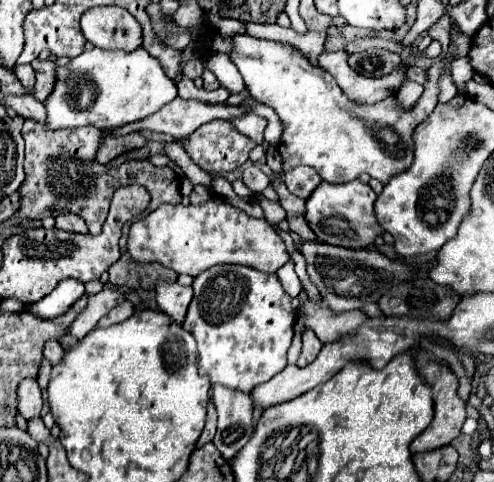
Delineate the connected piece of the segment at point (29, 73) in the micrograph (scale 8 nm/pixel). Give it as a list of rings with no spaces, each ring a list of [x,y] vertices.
[[[30,64],[28,66],[16,66],[14,68],[14,72],[16,72],[16,76],[18,76],[18,80],[22,80],[22,84],[24,84],[24,88],[34,88],[34,80],[36,80],[36,72],[30,68]]]

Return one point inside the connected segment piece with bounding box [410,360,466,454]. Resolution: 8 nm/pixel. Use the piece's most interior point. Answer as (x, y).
(449, 409)

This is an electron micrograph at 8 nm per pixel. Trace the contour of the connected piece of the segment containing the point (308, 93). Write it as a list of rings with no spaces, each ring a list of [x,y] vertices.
[[[452,20],[450,44],[456,48],[456,52],[450,60],[438,58],[426,70],[424,92],[412,108],[402,108],[396,100],[396,94],[376,104],[360,104],[350,100],[340,90],[330,72],[326,72],[322,66],[310,64],[296,46],[286,42],[234,34],[232,50],[228,56],[240,70],[250,94],[266,106],[274,108],[278,120],[284,126],[278,144],[284,172],[294,166],[306,164],[314,166],[326,182],[350,182],[366,172],[386,184],[392,174],[412,164],[412,132],[416,124],[420,124],[420,120],[424,120],[424,116],[428,116],[428,112],[432,112],[432,108],[438,104],[438,82],[444,74],[446,62],[466,56],[470,50],[470,42],[472,38],[464,34]]]

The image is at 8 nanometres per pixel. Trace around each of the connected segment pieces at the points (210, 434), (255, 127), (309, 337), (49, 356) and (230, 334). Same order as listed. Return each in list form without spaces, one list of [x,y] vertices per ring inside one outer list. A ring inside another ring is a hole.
[[[210,398],[210,404],[208,404],[208,418],[206,418],[206,426],[204,426],[204,432],[200,434],[200,440],[198,440],[198,446],[210,442],[216,434],[216,408],[214,408],[214,402]]]
[[[246,112],[246,114],[242,114],[242,116],[234,116],[232,120],[230,120],[230,124],[234,126],[234,128],[238,128],[242,134],[246,134],[246,136],[250,136],[256,144],[262,144],[262,140],[264,140],[264,130],[266,130],[266,118],[260,118],[260,116],[256,116],[256,114],[252,114],[252,112]]]
[[[306,328],[302,334],[302,354],[298,358],[298,366],[304,368],[306,364],[310,364],[318,356],[320,348],[322,348],[322,342],[318,340],[318,336],[310,328]]]
[[[50,340],[50,342],[48,342],[48,346],[44,348],[44,358],[46,358],[52,366],[56,366],[56,364],[60,364],[60,362],[62,362],[64,352],[66,352],[66,350],[62,348],[62,344],[60,344],[60,342]]]
[[[216,264],[206,272],[194,278],[194,298],[190,302],[188,314],[182,326],[196,338],[198,342],[198,372],[208,376],[212,384],[222,384],[232,390],[240,390],[250,394],[256,384],[270,380],[274,374],[286,368],[286,352],[290,348],[294,336],[296,312],[290,304],[290,296],[284,292],[276,274],[264,274],[260,270],[252,270],[250,266],[238,264]]]

